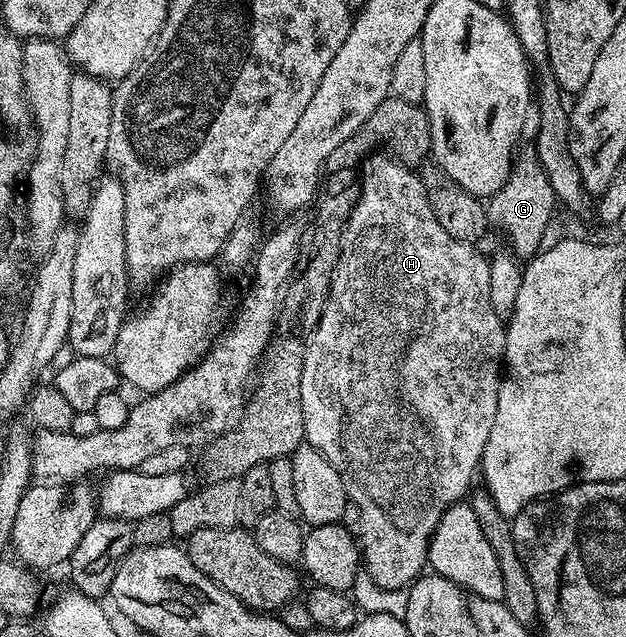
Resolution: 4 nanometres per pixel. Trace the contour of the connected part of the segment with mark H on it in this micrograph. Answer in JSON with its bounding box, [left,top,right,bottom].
[300,153,506,590]

